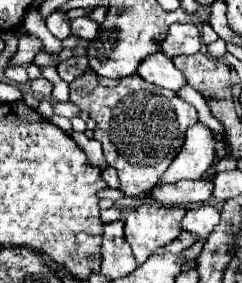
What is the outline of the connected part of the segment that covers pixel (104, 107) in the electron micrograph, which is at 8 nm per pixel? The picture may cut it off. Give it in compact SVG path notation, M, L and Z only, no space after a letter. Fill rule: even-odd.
M87 68L81 76L77 76L69 84L69 88L71 88L71 102L77 104L79 110L87 110L91 118L97 122L99 130L95 130L95 140L103 144L107 166L117 168L121 190L127 196L139 196L143 192L149 192L159 182L161 174L169 168L169 164L181 150L185 140L185 130L197 122L197 110L191 104L181 100L171 90L145 82L137 74L133 74L133 84L117 84L113 88L107 88L99 84L99 76L95 76L95 70Z

